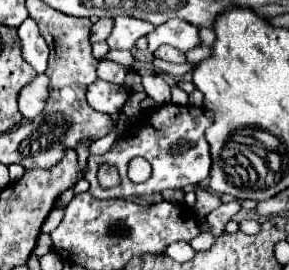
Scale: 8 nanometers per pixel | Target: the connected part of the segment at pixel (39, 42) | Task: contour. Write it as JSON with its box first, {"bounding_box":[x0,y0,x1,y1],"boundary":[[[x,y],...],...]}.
{"bounding_box":[19,18,49,74],"boundary":[[[27,18],[19,26],[19,38],[21,38],[21,50],[25,60],[41,74],[47,70],[47,58],[49,58],[49,46],[45,44],[45,38],[39,34],[39,26],[33,18]]]}

